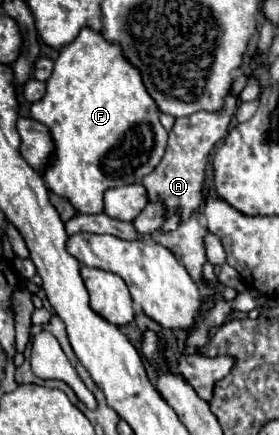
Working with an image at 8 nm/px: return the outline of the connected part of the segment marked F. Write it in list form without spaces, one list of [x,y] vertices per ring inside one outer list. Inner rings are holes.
[[[81,28],[77,38],[67,44],[59,58],[51,78],[47,80],[47,94],[31,104],[31,118],[43,122],[55,140],[55,154],[47,166],[45,184],[67,198],[81,214],[103,212],[103,192],[117,186],[137,184],[143,176],[155,170],[167,148],[167,130],[159,122],[159,108],[149,96],[141,72],[123,56],[123,50],[115,42],[107,42],[99,32]]]

